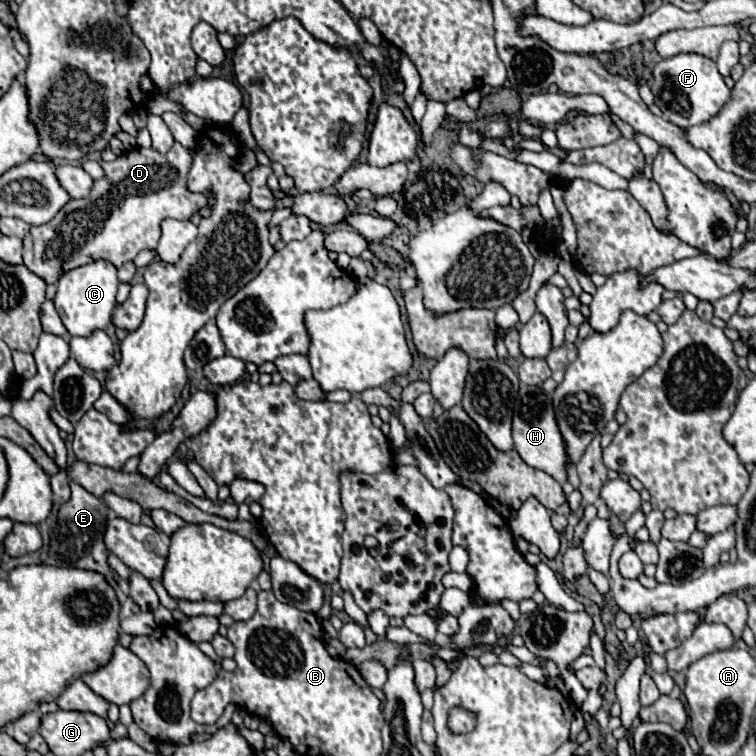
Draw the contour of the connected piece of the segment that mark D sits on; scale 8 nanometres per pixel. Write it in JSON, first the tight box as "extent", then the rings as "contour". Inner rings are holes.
{"extent":[23,142,205,284],"contour":[[[177,142],[167,154],[159,154],[151,148],[135,148],[121,154],[115,162],[101,162],[105,178],[95,180],[87,198],[71,200],[51,222],[31,226],[31,232],[23,238],[23,264],[47,284],[57,284],[63,272],[87,264],[89,260],[105,258],[121,266],[133,260],[141,250],[155,248],[165,218],[189,220],[195,212],[205,208],[205,196],[187,188],[191,164],[191,152]],[[111,196],[121,198],[109,204]]]}

